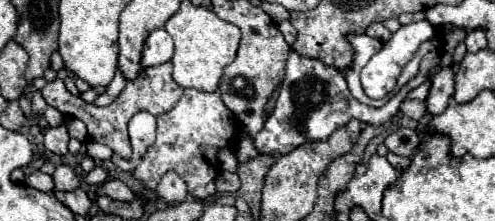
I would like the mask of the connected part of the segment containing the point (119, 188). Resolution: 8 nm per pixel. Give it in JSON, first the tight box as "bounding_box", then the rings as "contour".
{"bounding_box":[97,180,135,202],"contour":[[[109,180],[103,186],[97,188],[97,196],[107,194],[113,200],[121,200],[121,202],[131,202],[135,198],[135,194],[121,182],[121,180]]]}

